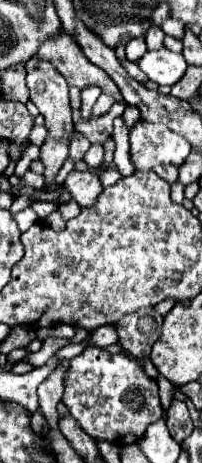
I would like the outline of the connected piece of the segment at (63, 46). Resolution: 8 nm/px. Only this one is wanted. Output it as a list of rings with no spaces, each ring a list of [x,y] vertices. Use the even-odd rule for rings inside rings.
[[[65,31],[59,33],[59,39],[47,39],[47,43],[43,43],[43,47],[39,47],[39,59],[51,61],[57,71],[67,79],[69,85],[77,87],[77,89],[85,89],[87,85],[99,85],[103,89],[103,93],[113,95],[115,101],[121,101],[121,91],[117,89],[117,85],[113,83],[113,79],[99,69],[97,65],[93,65],[81,51],[81,47],[75,43],[75,39],[71,39],[71,35],[67,35]]]

